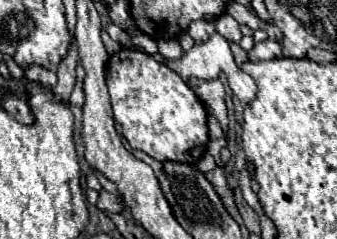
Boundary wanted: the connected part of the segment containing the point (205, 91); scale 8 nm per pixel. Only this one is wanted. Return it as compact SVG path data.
M190 77L188 79L188 85L198 93L200 99L204 99L204 103L210 105L210 109L214 111L214 115L218 117L222 129L224 129L224 135L228 133L228 117L226 117L226 103L224 103L224 85L220 79L212 79L212 81L200 81L200 79L194 79Z

